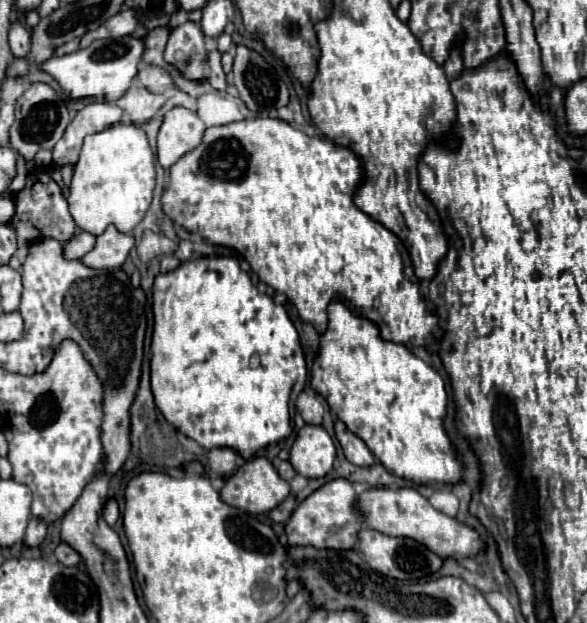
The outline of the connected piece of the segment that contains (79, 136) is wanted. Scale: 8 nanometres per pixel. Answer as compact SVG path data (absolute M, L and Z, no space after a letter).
M89 103L77 115L73 121L67 125L63 137L59 143L53 147L53 163L63 165L63 163L77 163L83 139L91 133L99 133L113 123L123 119L123 111L113 105L113 103Z

